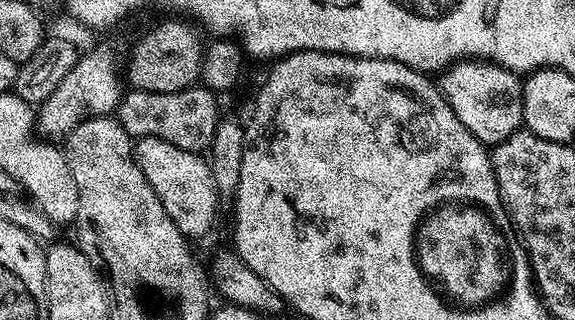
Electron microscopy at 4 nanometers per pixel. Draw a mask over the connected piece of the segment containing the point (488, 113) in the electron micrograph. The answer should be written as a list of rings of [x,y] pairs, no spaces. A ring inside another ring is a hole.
[[[458,61],[439,76],[438,86],[450,109],[454,109],[458,121],[466,125],[466,129],[479,143],[495,145],[521,130],[524,122],[524,84],[517,72],[498,67],[491,61]]]

